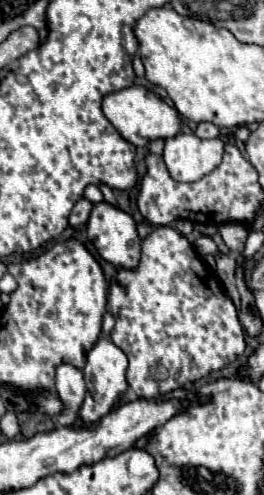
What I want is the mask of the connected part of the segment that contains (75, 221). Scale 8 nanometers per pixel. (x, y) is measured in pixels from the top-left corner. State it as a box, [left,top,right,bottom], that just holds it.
[69,199,93,227]

